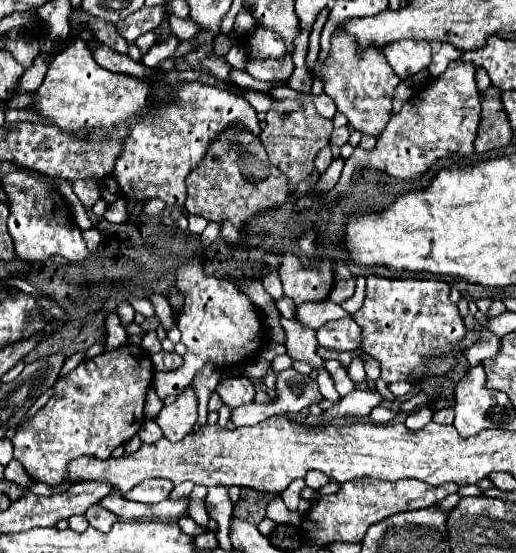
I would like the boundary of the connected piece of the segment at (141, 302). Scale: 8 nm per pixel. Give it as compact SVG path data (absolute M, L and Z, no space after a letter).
M131 296L129 297L128 302L136 312L143 314L145 317L152 317L155 315L155 309L149 300Z

